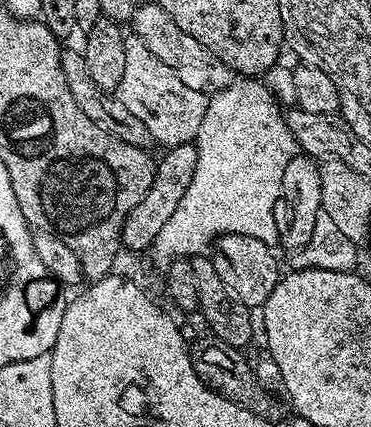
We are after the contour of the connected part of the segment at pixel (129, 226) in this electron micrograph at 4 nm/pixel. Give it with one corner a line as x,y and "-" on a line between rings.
195,143
179,144
167,149
163,154
165,156
156,164
154,182
150,186
146,198
142,198
142,202
138,202
138,206
134,206
134,210
130,210
130,214
120,227
121,245
137,254
143,253
143,248
144,251
151,249
162,226
166,226
166,222
172,217
174,210
178,210
178,202
182,202
182,194
186,194
186,186
190,186
190,178
194,178
194,166
198,164
198,150

